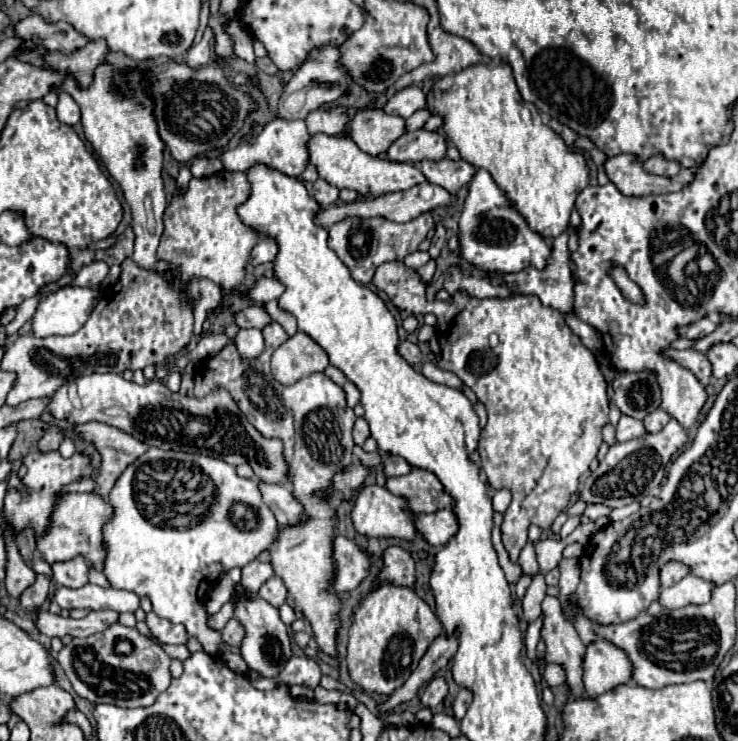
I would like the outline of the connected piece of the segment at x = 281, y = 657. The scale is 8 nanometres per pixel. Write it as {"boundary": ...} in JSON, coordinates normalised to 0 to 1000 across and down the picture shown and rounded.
{"boundary":[[[318,788],[318,802],[324,807],[318,810],[316,834],[332,848],[332,861],[327,866],[327,885],[332,888],[340,904],[351,907],[359,915],[370,915],[383,904],[386,893],[394,885],[394,864],[389,856],[389,845],[381,839],[375,821],[370,821],[364,812],[359,812],[351,804],[343,804],[343,807],[335,804],[327,788]]]}

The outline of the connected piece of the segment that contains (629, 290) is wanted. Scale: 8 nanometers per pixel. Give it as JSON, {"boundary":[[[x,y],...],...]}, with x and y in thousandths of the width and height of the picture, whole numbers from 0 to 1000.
{"boundary":[[[831,362],[828,372],[833,375],[833,381],[836,381],[836,386],[841,389],[841,394],[844,394],[844,399],[847,399],[847,402],[852,402],[855,408],[871,410],[871,394],[869,394],[869,389],[866,389],[863,383],[858,383],[841,362]]]}

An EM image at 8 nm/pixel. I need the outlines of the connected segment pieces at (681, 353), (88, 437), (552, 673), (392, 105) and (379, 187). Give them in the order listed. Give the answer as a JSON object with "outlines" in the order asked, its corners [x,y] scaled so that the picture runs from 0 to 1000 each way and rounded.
{"outlines":[[[[901,472],[904,480],[909,480],[912,486],[917,486],[923,494],[934,497],[953,521],[958,521],[963,516],[963,489],[958,489],[958,480],[947,472]]],[[[137,570],[102,572],[96,583],[85,580],[85,588],[99,588],[99,586],[112,596],[126,599],[137,613],[134,642],[129,645],[131,659],[126,661],[126,667],[134,667],[140,672],[148,667],[161,640],[199,607],[194,596],[164,583],[161,578],[153,578]]],[[[741,896],[736,915],[741,918],[741,923],[747,928],[749,926],[760,926],[760,923],[766,923],[766,904],[760,899],[755,899],[755,896]]],[[[551,116],[546,121],[541,121],[524,140],[522,140],[522,151],[524,154],[538,154],[543,159],[554,159],[562,148],[573,148],[579,146],[579,135],[570,119],[565,116]]],[[[424,181],[416,192],[419,202],[419,219],[430,227],[432,240],[443,243],[446,248],[457,254],[476,254],[486,262],[503,262],[503,265],[519,265],[541,256],[554,256],[562,248],[573,246],[573,235],[554,219],[533,219],[533,216],[516,216],[511,211],[500,211],[484,200],[484,194],[465,184],[443,184],[443,181]]]]}

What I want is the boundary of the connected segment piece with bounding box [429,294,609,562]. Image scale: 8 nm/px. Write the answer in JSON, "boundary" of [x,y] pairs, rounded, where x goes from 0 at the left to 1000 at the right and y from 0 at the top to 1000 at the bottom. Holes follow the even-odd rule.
{"boundary":[[[617,397],[611,408],[598,408],[598,405],[589,405],[587,410],[581,410],[581,421],[587,421],[592,426],[592,456],[595,456],[595,464],[598,464],[598,486],[595,486],[595,497],[598,499],[608,499],[614,505],[619,505],[627,518],[633,518],[644,534],[657,545],[660,551],[660,575],[654,578],[652,583],[652,594],[649,594],[649,629],[652,634],[660,640],[660,650],[665,659],[676,661],[676,659],[687,659],[692,661],[692,683],[687,686],[684,696],[682,696],[682,707],[679,707],[679,715],[682,715],[682,734],[692,750],[695,758],[701,758],[701,750],[706,745],[706,740],[711,737],[714,731],[714,713],[720,707],[728,707],[733,713],[747,713],[749,702],[755,699],[757,691],[768,688],[771,680],[774,680],[774,672],[782,667],[782,659],[785,659],[785,642],[793,640],[801,629],[801,623],[806,621],[809,615],[809,607],[817,596],[817,588],[814,588],[814,580],[820,572],[825,572],[825,540],[822,540],[822,516],[806,489],[806,480],[787,464],[787,459],[774,448],[774,443],[766,437],[763,432],[763,424],[757,424],[757,418],[747,418],[747,413],[736,413],[730,408],[730,402],[725,399],[698,399],[698,402],[687,402],[687,405],[646,405],[646,402],[636,402],[630,397]],[[665,451],[673,451],[676,456],[676,464],[673,467],[665,467],[663,464],[663,453]]]}

